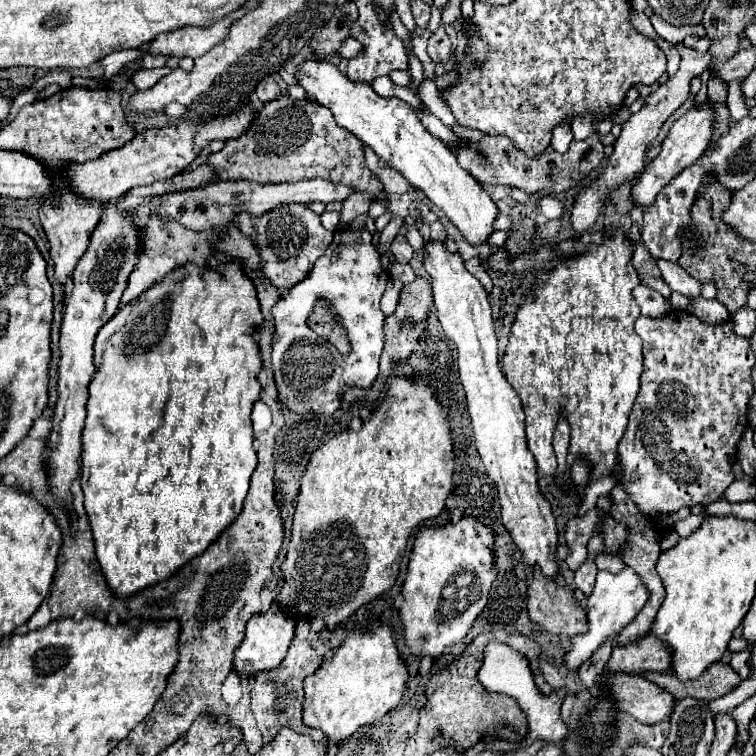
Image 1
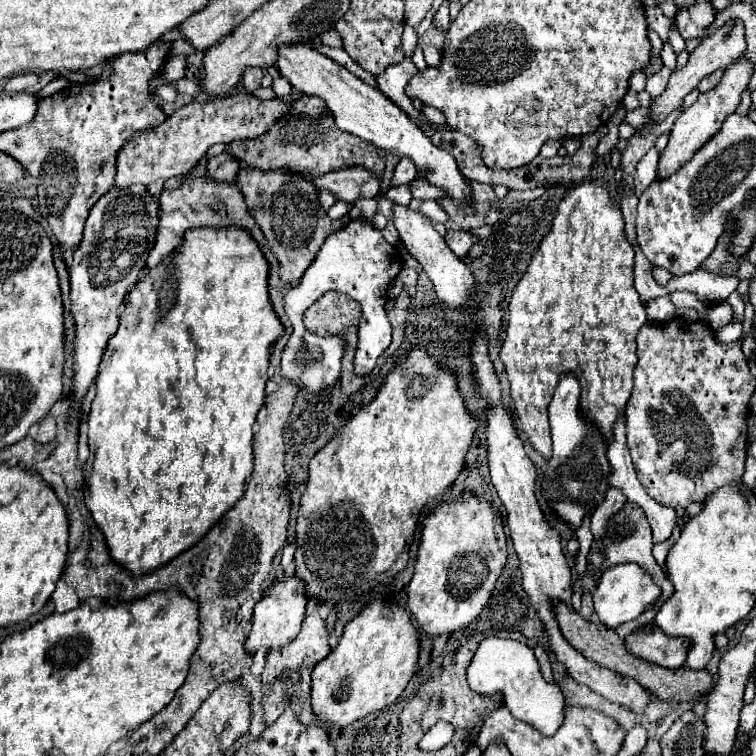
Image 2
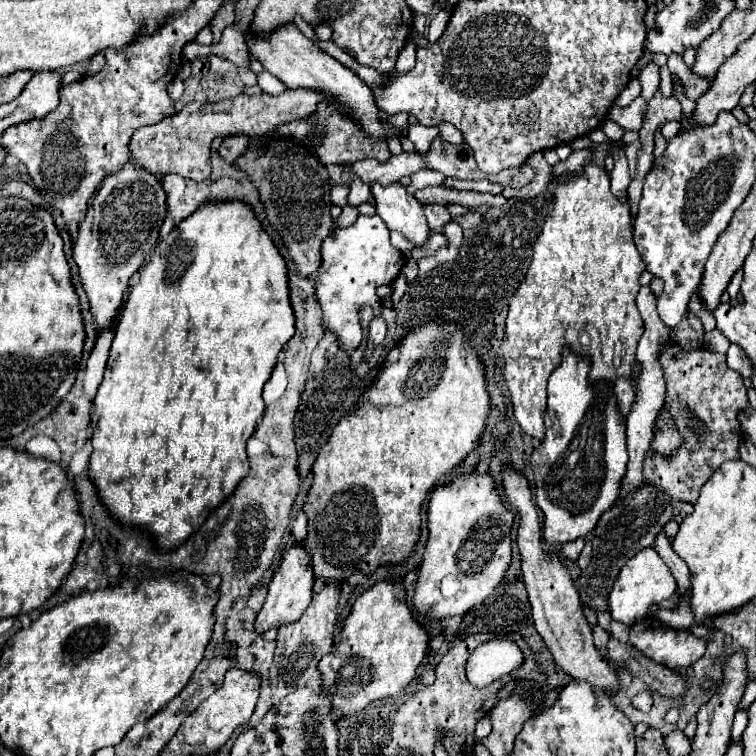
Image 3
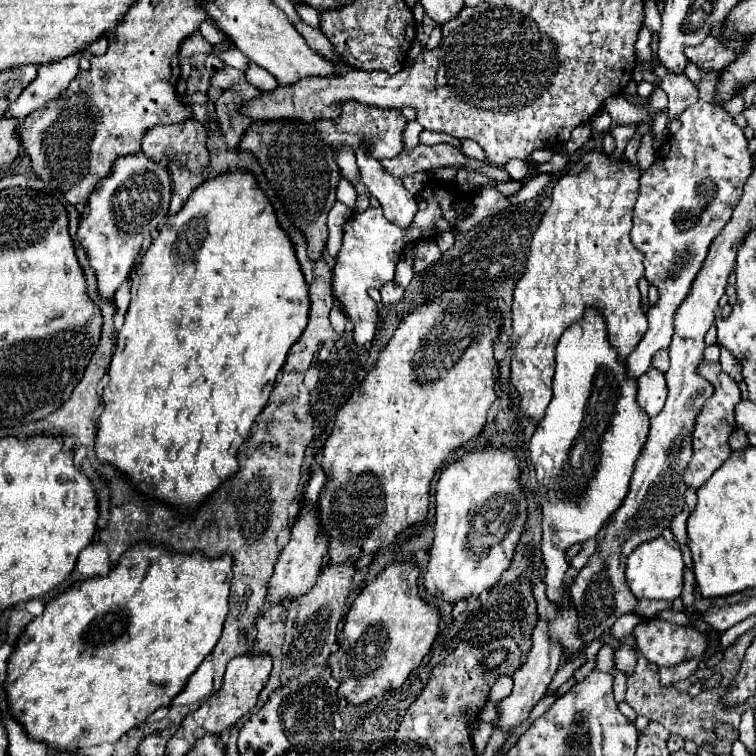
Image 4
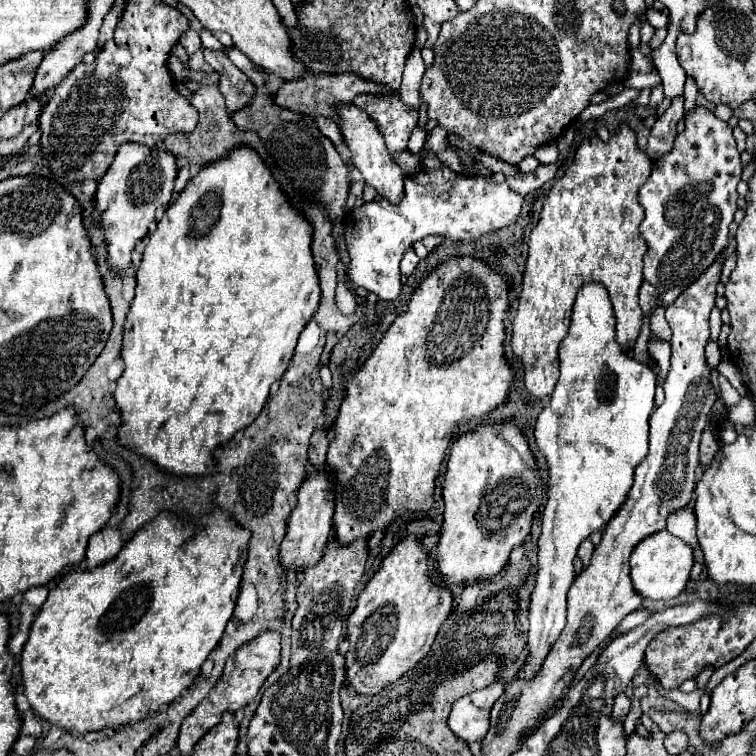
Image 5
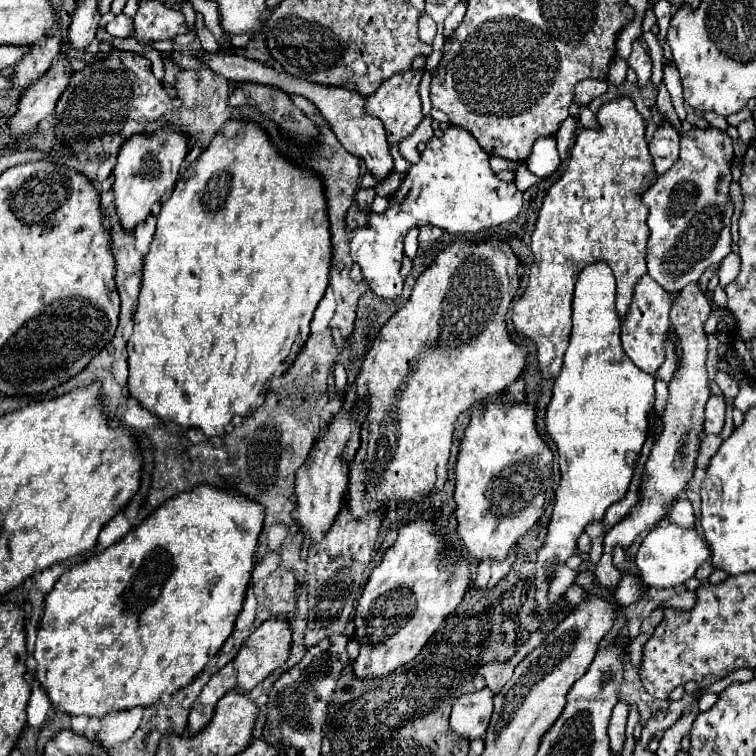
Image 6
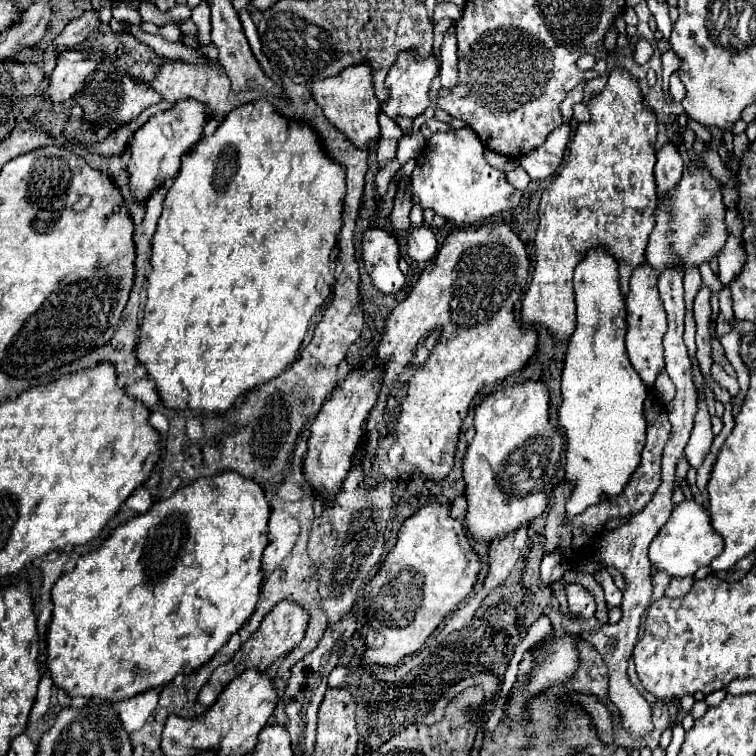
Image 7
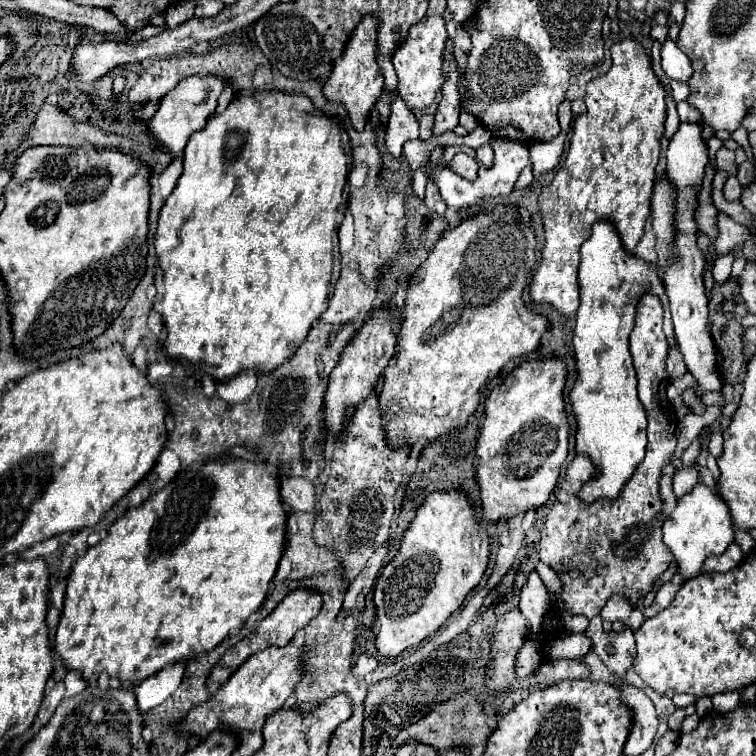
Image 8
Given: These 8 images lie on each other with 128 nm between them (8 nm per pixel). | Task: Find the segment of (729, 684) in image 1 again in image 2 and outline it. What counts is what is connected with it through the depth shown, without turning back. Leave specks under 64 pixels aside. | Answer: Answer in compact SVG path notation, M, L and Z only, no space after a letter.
M556 604L556 616L558 616L558 624L560 624L564 638L570 640L570 644L578 652L582 652L588 660L598 662L600 666L606 666L614 672L620 672L624 676L634 678L636 682L640 682L644 688L648 688L648 692L652 692L660 700L696 702L700 696L706 696L706 692L712 692L714 678L706 670L690 670L686 666L682 666L678 670L668 670L668 668L662 668L658 664L648 664L648 660L642 660L642 658L636 658L634 654L630 654L624 646L624 640L612 628L608 628L600 622L586 622L584 618L580 618L578 612L570 610L566 604Z

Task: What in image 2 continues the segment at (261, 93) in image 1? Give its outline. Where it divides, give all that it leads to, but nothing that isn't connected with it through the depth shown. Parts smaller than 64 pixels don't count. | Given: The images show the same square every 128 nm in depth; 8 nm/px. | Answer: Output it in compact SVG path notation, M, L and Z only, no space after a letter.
M248 66L246 72L244 72L244 78L242 78L244 88L246 88L248 92L254 92L256 88L260 88L262 76L264 76L264 70L262 70L262 68L250 68L250 66Z

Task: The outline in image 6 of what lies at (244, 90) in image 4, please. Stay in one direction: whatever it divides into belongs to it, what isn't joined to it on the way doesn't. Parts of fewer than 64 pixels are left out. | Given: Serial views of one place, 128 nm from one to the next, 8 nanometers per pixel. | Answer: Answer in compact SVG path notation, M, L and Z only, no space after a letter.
M196 14L196 22L194 22L194 26L196 26L196 36L198 36L202 48L204 48L206 52L220 52L220 46L218 46L218 42L216 42L214 34L206 28L202 14Z

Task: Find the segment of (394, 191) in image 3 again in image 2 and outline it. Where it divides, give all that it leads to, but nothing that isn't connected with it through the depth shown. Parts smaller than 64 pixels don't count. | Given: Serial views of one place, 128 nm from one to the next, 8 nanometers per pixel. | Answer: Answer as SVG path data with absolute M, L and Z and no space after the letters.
M392 204L392 224L396 226L398 234L400 234L400 240L402 244L408 248L408 252L422 264L426 276L432 280L434 284L434 290L438 294L438 298L452 306L452 308L458 308L458 306L464 306L472 294L472 274L468 272L468 268L464 268L464 262L460 258L456 258L456 254L446 246L444 238L432 228L430 220L414 210L412 206L402 206L402 204Z

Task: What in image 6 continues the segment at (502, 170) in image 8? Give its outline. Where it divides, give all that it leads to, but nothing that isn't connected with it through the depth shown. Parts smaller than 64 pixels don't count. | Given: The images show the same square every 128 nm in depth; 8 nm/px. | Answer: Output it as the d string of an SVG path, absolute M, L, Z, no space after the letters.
M450 126L440 136L426 142L426 150L418 164L408 168L404 184L388 200L384 214L372 214L368 226L356 228L350 240L352 260L362 268L362 274L372 292L384 299L402 293L404 280L400 276L402 246L412 226L434 224L452 234L474 234L502 222L510 222L522 210L522 192L512 182L502 182L488 164L488 154L476 138L460 128Z

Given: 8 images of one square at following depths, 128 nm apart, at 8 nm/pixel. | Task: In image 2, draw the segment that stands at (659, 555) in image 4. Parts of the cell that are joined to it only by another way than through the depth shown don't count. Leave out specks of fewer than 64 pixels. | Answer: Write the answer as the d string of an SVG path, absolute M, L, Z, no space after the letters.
M628 562L628 564L612 566L612 568L608 568L608 572L604 572L604 576L594 592L594 608L598 608L598 616L608 628L616 628L624 622L638 618L646 610L646 606L654 604L660 598L660 594L662 594L662 590L656 586L652 576L642 566Z

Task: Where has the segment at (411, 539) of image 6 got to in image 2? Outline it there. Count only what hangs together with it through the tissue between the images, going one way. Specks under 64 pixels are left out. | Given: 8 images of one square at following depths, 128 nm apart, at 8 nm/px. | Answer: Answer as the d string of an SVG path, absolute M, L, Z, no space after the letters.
M372 596L372 600L364 606L364 610L344 626L344 636L340 638L338 646L322 662L314 666L312 708L318 720L326 722L328 726L338 724L340 728L344 728L358 718L364 718L386 706L392 706L394 700L398 700L398 696L404 692L416 670L418 650L420 650L420 638L410 622L408 612L392 602L390 604L384 602L382 596Z

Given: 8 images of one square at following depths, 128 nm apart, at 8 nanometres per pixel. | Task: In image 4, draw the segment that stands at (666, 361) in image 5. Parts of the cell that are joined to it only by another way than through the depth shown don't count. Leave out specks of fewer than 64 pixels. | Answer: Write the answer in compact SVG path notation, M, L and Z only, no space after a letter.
M698 100L694 106L686 108L678 120L682 122L682 128L668 136L656 154L656 162L640 178L640 196L632 218L632 244L644 254L644 276L660 292L658 304L648 310L648 332L638 342L636 350L626 358L630 376L634 378L648 372L650 358L658 350L668 350L672 338L672 316L684 296L690 292L712 240L728 224L734 206L740 202L744 180L752 174L752 156L748 152L748 142L742 128L734 124L732 116L722 106Z

